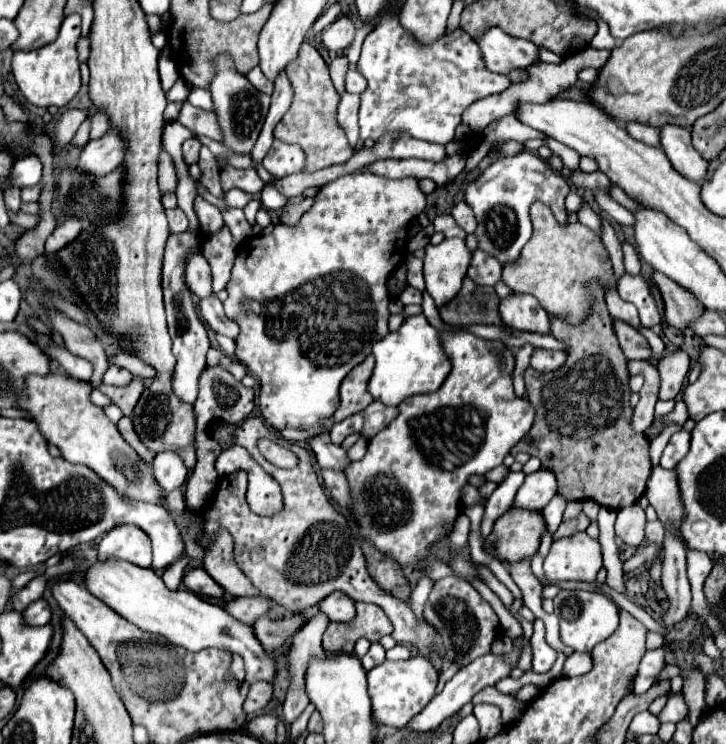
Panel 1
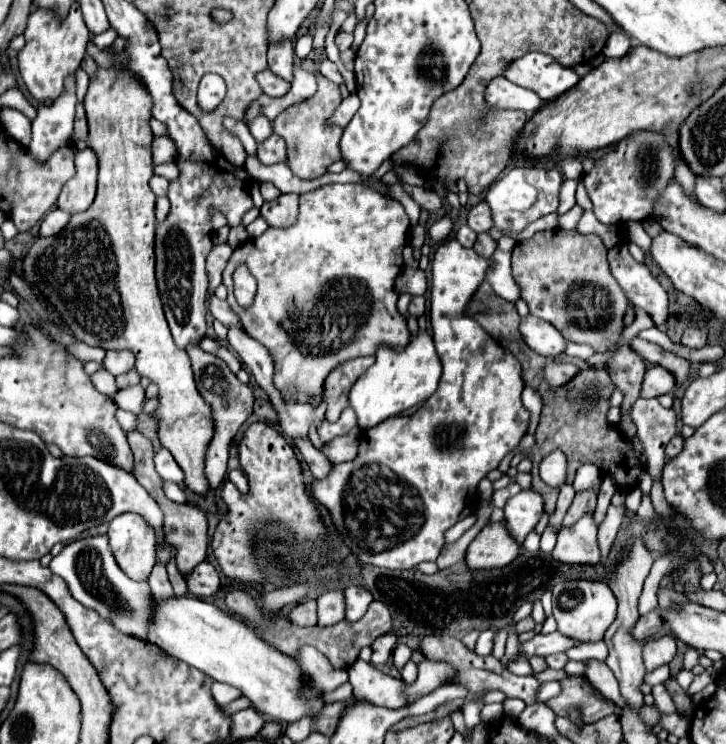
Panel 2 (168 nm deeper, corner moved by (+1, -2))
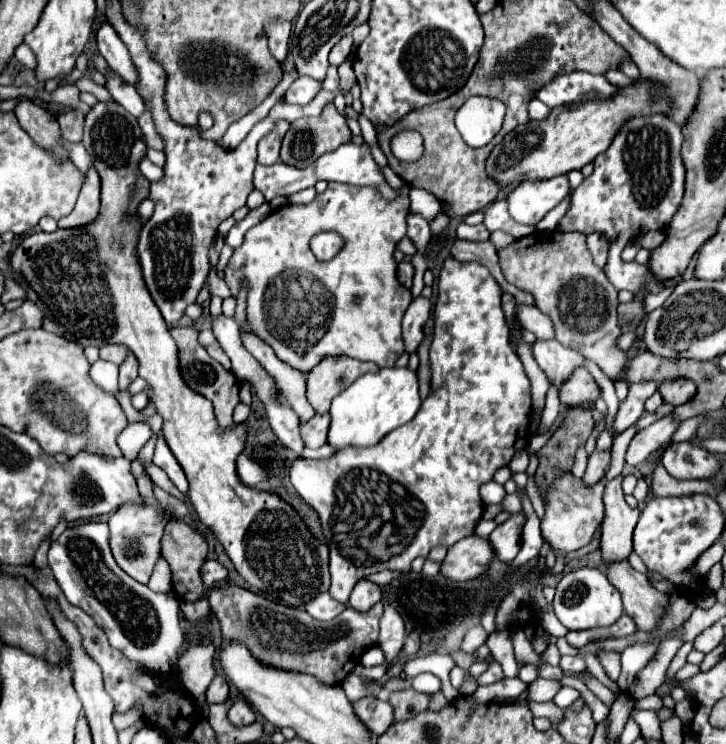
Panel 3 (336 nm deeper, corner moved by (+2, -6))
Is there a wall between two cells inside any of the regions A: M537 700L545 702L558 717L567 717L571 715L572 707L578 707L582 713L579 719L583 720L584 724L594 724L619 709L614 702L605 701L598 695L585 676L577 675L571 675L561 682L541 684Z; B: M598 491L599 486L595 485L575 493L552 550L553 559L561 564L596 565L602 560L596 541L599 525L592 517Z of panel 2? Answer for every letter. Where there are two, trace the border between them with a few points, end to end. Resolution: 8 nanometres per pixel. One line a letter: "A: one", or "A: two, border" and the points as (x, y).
A: two, border (561, 682), (561, 691), (544, 701)
B: two, border (591, 514), (582, 515), (572, 524), (563, 526)

